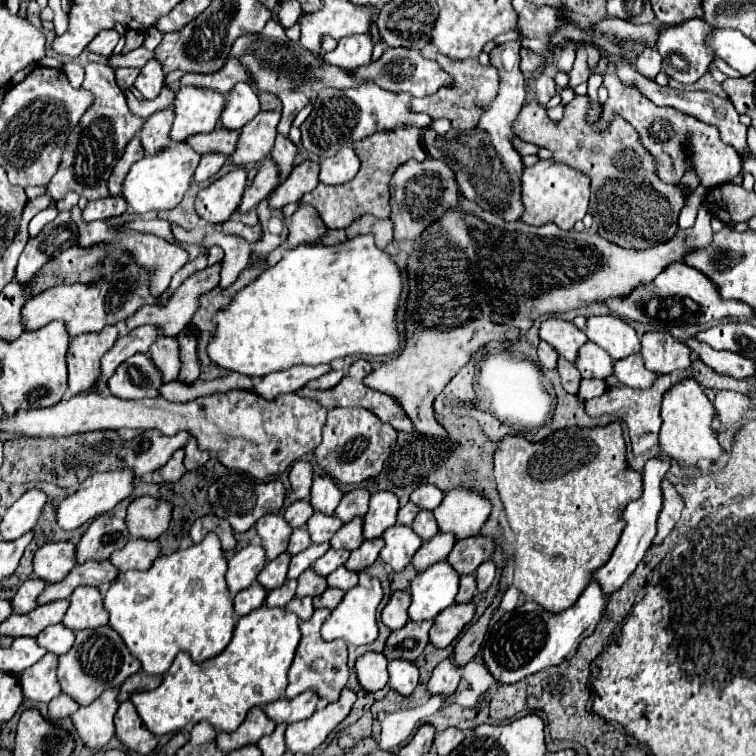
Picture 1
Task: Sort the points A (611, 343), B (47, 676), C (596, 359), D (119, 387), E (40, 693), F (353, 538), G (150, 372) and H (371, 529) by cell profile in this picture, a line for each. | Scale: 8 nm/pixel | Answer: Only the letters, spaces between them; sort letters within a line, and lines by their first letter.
A
B E
C
D G
F
H

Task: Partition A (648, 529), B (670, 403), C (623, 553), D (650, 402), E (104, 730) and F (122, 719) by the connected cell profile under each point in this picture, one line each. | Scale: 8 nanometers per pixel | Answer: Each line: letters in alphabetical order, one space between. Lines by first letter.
A C
B
D
E
F

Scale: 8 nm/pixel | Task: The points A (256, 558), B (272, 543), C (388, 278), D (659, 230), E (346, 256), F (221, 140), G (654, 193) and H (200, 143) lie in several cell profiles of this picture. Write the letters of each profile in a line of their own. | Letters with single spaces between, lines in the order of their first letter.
A
B
C E
D G
F H

